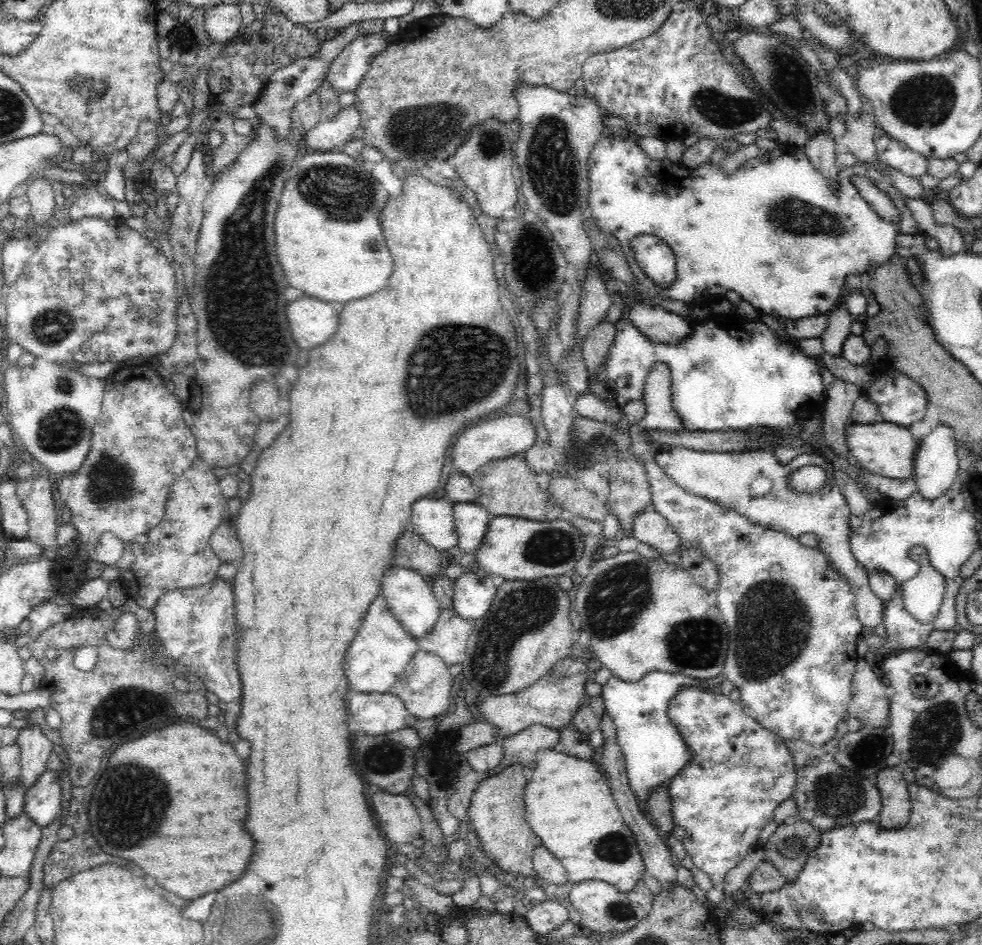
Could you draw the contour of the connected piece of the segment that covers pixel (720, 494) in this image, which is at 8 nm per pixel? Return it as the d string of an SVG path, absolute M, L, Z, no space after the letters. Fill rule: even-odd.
M652 441L649 445L654 452L658 467L686 493L706 498L712 503L719 504L720 507L734 510L744 515L750 523L784 532L794 538L802 534L814 534L818 539L817 547L826 555L829 564L839 570L850 585L852 595L855 597L855 610L862 626L865 630L875 627L875 630L880 632L885 604L870 589L869 574L864 569L864 565L858 564L854 559L854 553L850 549L852 531L849 521L852 514L846 498L837 486L832 463L823 458L822 454L802 450L790 463L782 464L772 451L732 453L695 451L678 445L664 445L658 441ZM809 465L819 466L825 471L827 480L824 488L812 494L795 492L790 487L789 476ZM758 477L766 477L772 481L772 490L763 497L756 497L750 492L752 481Z

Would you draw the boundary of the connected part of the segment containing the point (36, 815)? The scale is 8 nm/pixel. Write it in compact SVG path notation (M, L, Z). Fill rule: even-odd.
M44 771L24 794L23 811L38 826L48 826L58 818L62 806L62 781L58 771Z

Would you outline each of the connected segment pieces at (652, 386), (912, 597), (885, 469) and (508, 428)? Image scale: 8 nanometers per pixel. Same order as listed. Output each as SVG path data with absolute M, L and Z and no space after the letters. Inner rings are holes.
M656 363L646 377L641 398L646 408L645 416L638 422L642 434L648 430L680 432L685 429L678 413L674 411L671 396L670 369L666 363Z
M912 546L908 553L920 564L919 573L901 589L902 607L919 624L931 624L939 614L945 594L945 578L930 566L924 546Z
M882 420L876 424L850 424L846 428L846 443L850 454L864 470L895 480L914 478L915 456L919 440L914 438L907 427Z
M523 414L502 416L502 418L496 418L496 420L481 419L467 428L468 430L462 436L458 436L458 440L451 450L451 456L452 470L470 478L484 464L524 453L537 441L535 425L529 416L523 416Z

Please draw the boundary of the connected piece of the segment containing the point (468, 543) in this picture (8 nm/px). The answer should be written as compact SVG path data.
M454 503L452 506L457 545L463 554L474 554L483 544L492 516L477 503Z

